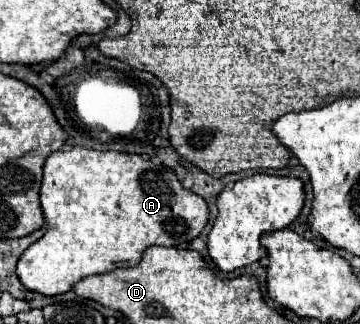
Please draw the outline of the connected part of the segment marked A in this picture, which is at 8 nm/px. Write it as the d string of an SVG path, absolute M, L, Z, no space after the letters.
M83 146L59 150L47 158L43 168L41 208L49 228L41 240L23 252L17 264L17 274L29 290L45 296L65 294L79 280L93 274L111 272L121 264L139 264L149 246L157 244L185 248L201 234L209 220L207 202L195 192L185 190L171 170L161 170L151 160L143 160L139 154L99 152Z

